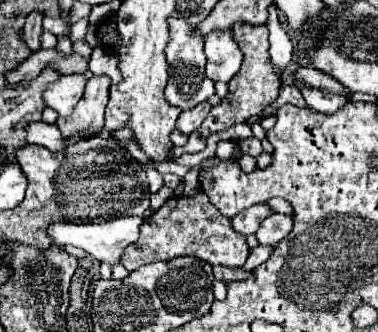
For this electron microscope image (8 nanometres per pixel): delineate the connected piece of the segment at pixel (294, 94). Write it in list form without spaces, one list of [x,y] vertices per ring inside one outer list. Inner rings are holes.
[[[283,86],[277,100],[261,114],[261,116],[267,116],[267,114],[275,114],[283,104],[295,104],[295,106],[307,106],[305,100],[303,100],[303,94],[297,86]]]

